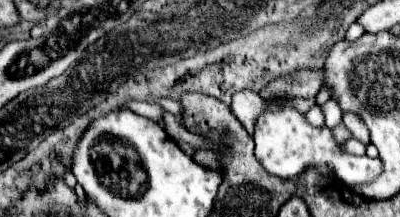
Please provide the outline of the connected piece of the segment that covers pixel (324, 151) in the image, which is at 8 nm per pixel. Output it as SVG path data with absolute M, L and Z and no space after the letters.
M282 107L278 111L268 111L258 117L254 129L254 143L256 143L256 157L264 165L264 169L272 175L282 179L290 179L300 175L308 167L318 167L324 175L334 175L348 187L370 183L382 173L380 157L354 157L340 149L334 141L334 135L328 127L312 127L302 113L294 111L292 107Z

